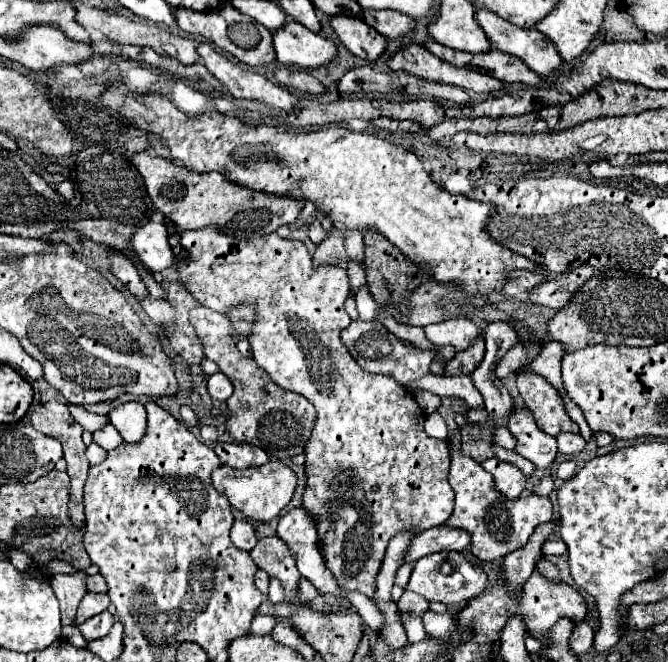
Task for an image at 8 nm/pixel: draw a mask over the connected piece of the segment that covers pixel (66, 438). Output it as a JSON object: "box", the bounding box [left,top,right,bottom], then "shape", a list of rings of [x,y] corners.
{"box":[30,400,88,528],"shape":[[[50,400],[46,404],[40,404],[34,408],[34,412],[30,414],[30,422],[32,426],[46,434],[46,436],[52,436],[56,440],[62,442],[64,446],[64,460],[68,462],[68,476],[70,476],[70,482],[72,482],[72,488],[70,488],[70,520],[74,522],[74,528],[84,528],[84,522],[86,522],[86,516],[84,516],[84,482],[86,482],[86,476],[88,476],[88,460],[84,456],[84,442],[82,442],[82,426],[70,416],[70,410],[66,404],[60,404],[56,400]]]}

